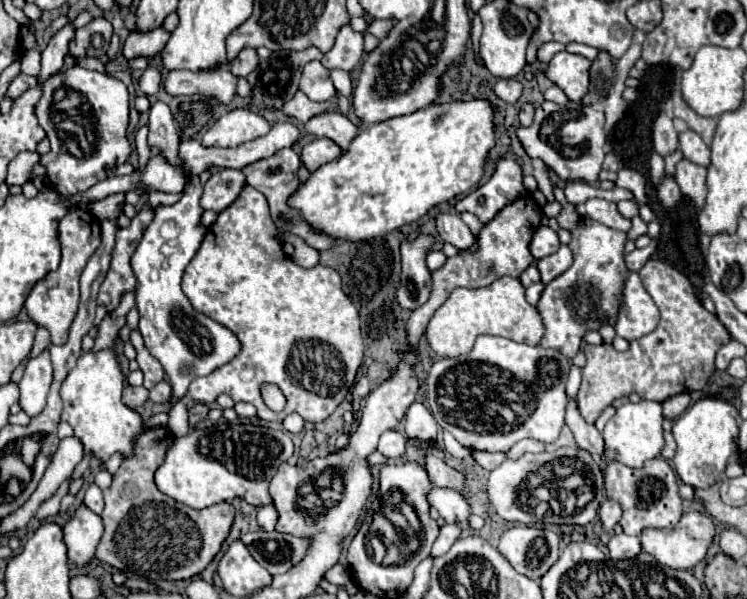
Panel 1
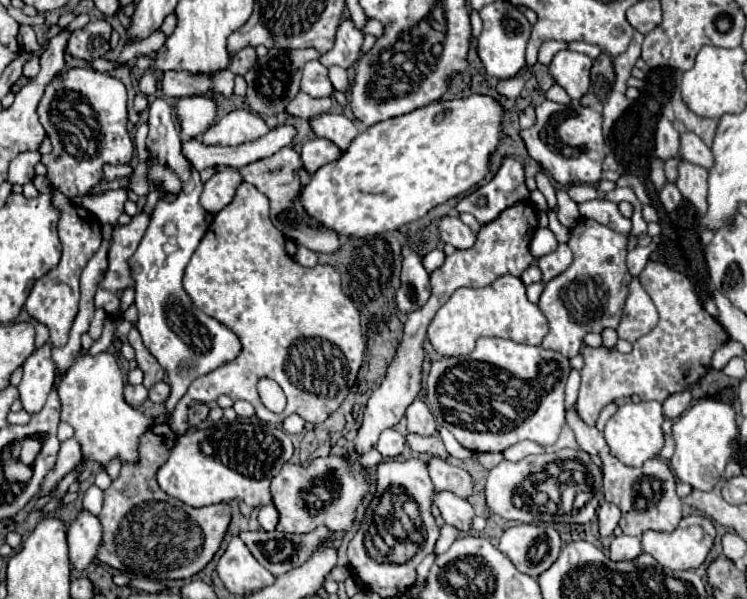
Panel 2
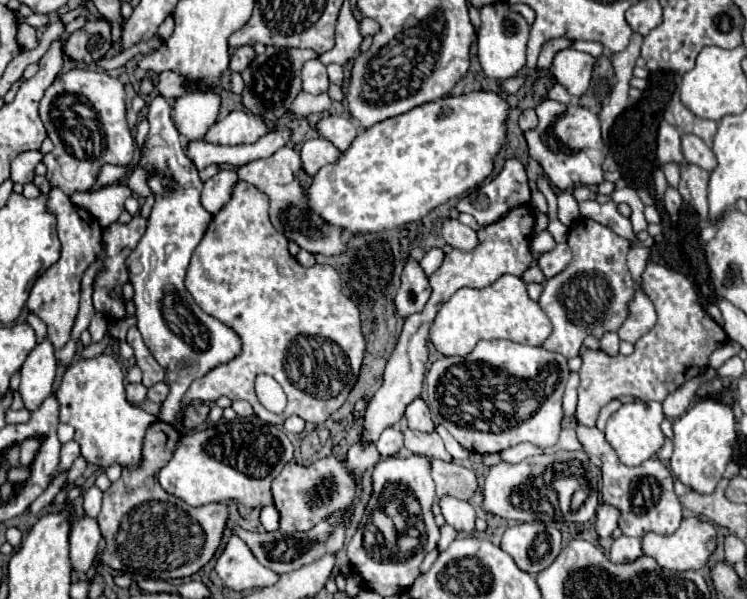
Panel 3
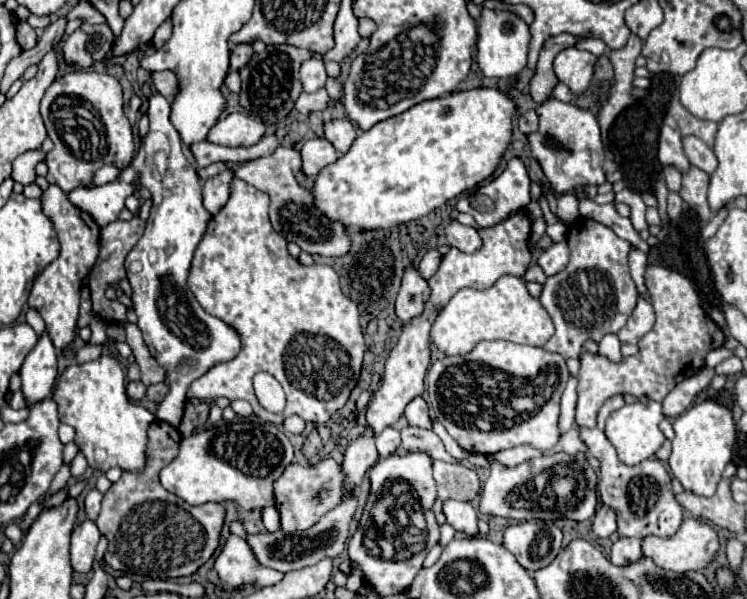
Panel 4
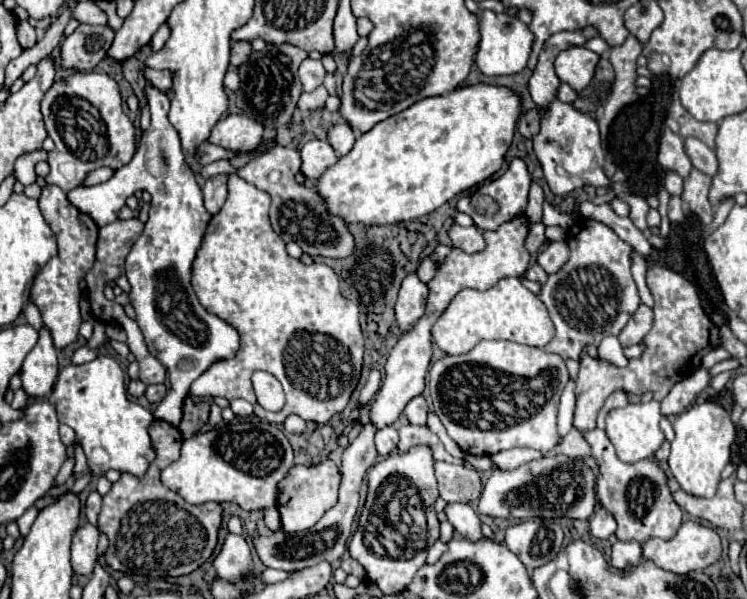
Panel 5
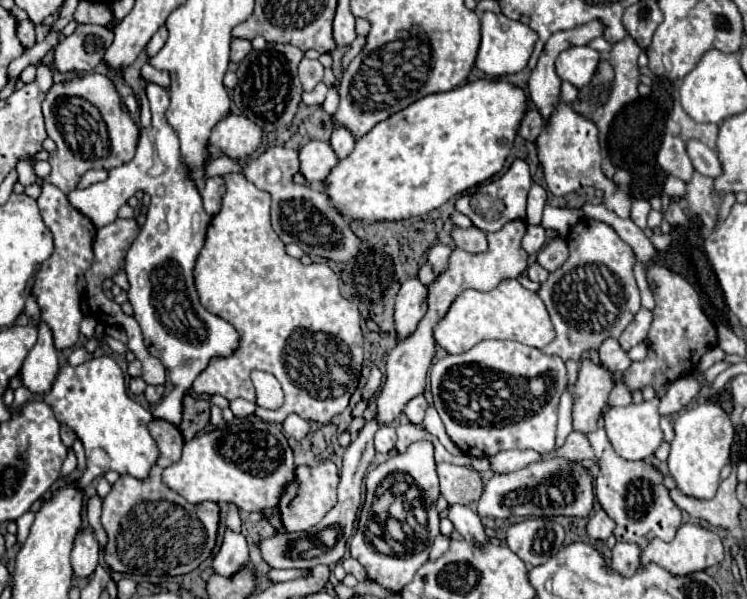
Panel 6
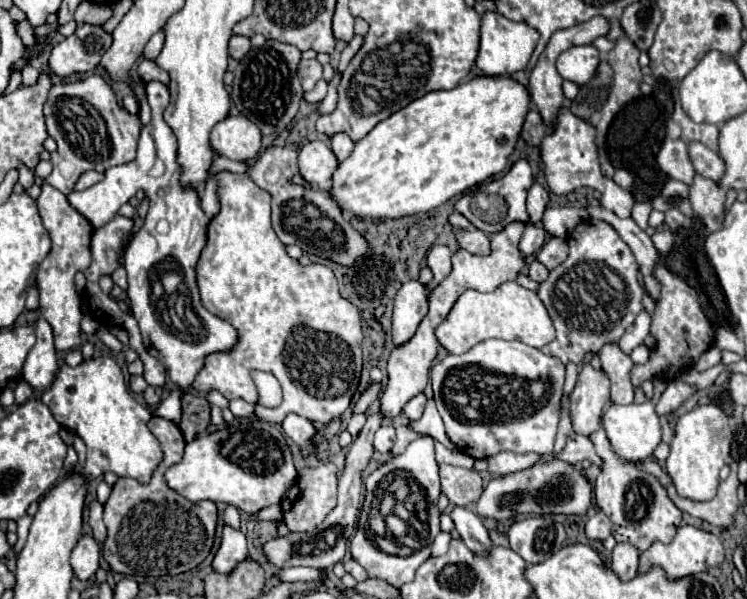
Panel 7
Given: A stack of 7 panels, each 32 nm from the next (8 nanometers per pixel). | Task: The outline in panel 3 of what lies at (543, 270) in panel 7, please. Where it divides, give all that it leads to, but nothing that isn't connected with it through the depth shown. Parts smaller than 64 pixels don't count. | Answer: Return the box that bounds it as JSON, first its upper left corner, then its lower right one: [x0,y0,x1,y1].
[522,264,546,284]

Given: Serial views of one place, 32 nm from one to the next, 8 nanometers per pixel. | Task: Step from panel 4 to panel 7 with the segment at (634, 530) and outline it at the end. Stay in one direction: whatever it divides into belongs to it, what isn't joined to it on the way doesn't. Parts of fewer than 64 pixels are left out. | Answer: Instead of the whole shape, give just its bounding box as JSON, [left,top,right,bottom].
[590,430,682,552]

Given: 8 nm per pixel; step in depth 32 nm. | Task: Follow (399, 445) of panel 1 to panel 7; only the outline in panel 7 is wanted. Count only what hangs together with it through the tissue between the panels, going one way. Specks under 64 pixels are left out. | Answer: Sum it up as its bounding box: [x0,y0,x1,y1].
[374,426,396,452]

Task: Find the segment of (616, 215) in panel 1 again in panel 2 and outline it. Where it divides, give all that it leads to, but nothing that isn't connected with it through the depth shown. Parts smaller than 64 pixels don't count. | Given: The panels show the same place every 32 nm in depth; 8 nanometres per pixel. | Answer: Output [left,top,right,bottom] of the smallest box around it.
[580,200,632,238]

